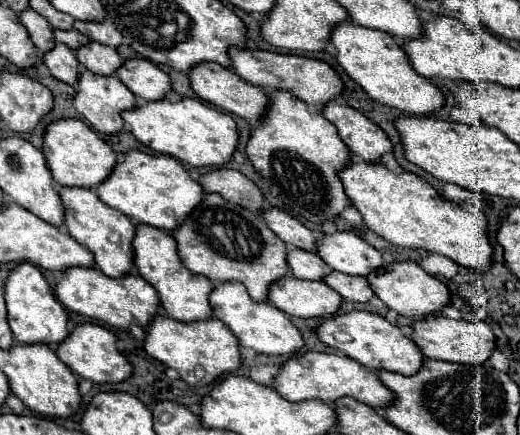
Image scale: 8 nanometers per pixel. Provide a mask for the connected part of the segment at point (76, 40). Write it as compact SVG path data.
M53 30L55 42L63 42L65 46L77 50L81 44L87 44L89 38L85 38L83 34L79 34L77 30Z

